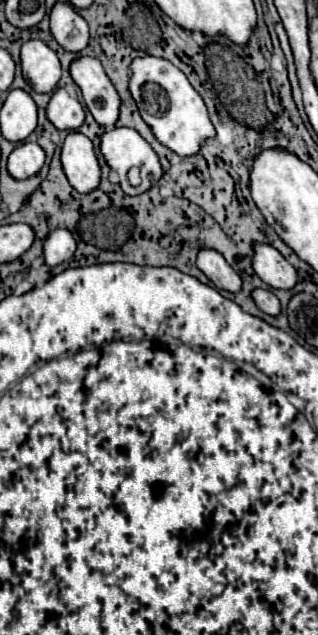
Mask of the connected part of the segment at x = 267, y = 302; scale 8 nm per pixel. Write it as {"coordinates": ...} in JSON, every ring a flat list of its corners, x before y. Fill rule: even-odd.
{"coordinates":[[254,288,254,290,252,290,252,300,254,300,256,306,258,306,262,312,266,312,266,314,270,314,270,316,278,316,278,314,280,314,280,302,278,302,278,298,276,298,270,290]]}

